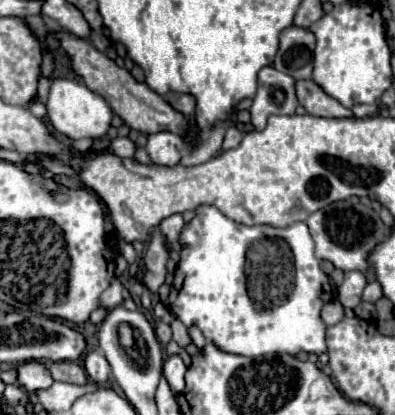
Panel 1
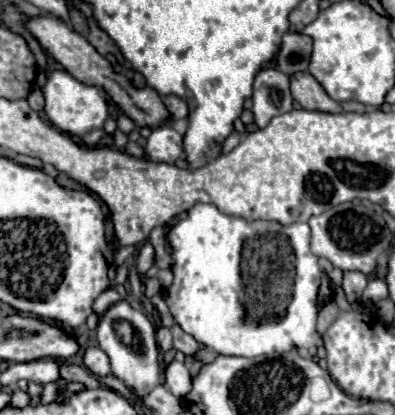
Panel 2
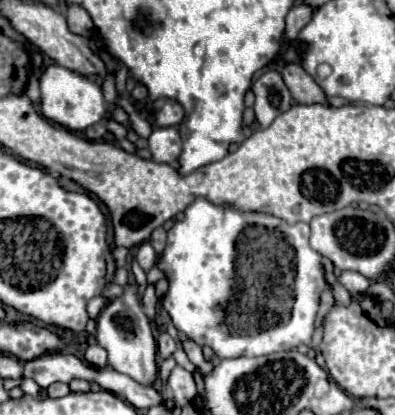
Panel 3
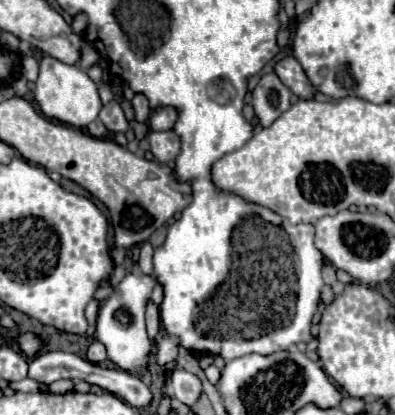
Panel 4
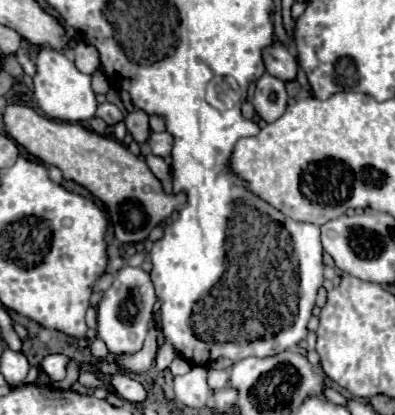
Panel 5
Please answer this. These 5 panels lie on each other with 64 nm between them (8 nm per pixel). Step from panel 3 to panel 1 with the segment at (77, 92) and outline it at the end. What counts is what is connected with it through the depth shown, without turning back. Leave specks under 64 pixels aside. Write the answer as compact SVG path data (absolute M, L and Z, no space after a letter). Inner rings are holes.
M70 78L52 80L46 110L48 110L48 118L50 118L52 126L56 128L56 132L68 136L70 140L86 138L86 136L102 138L112 120L112 108L108 106L108 102L100 94L96 94L88 86L84 86L82 82L76 82Z

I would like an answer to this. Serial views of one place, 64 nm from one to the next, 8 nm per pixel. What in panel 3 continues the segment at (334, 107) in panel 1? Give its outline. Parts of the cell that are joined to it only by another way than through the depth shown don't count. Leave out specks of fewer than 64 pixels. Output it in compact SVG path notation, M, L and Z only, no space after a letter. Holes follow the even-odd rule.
M290 62L286 64L282 70L280 70L282 78L284 78L284 84L288 86L292 98L298 102L298 104L314 104L314 102L326 102L326 96L324 92L320 90L320 86L304 72L304 68L296 62Z

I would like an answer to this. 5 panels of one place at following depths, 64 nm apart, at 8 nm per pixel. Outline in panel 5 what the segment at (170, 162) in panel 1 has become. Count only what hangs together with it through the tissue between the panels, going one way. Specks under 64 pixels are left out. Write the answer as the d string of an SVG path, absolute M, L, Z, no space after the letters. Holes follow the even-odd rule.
M152 132L150 138L148 138L148 144L150 144L150 148L156 156L168 158L170 152L172 152L172 136L168 132L160 132L160 134Z

